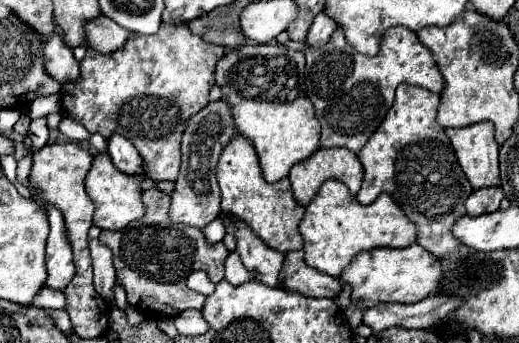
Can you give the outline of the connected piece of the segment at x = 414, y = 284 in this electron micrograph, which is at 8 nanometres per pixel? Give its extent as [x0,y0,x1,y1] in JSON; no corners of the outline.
[340,244,444,306]

